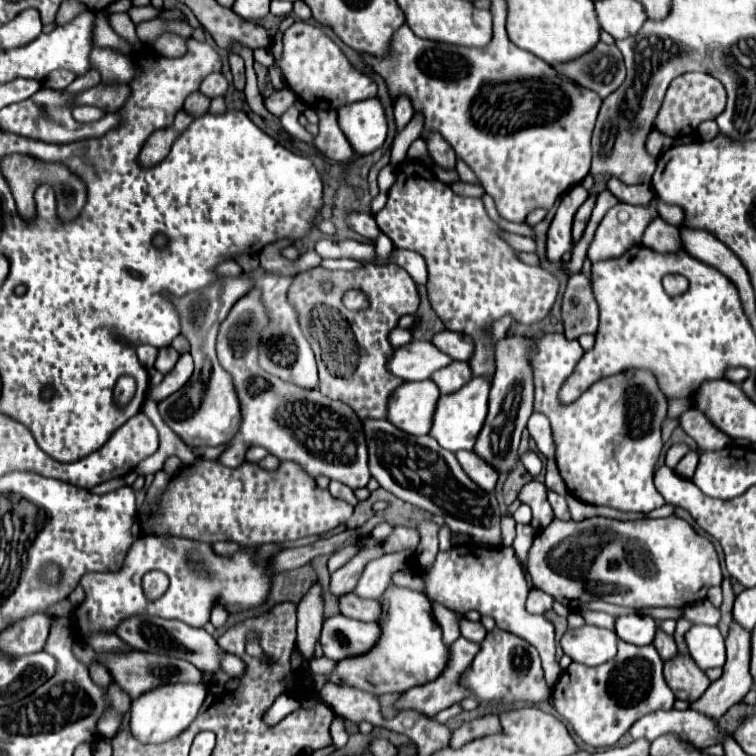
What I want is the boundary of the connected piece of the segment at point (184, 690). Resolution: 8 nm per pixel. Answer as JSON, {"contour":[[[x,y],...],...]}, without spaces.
{"contour":[[[175,684],[175,686],[159,686],[159,690],[151,690],[151,694],[143,694],[131,702],[131,732],[141,742],[167,742],[173,736],[181,734],[197,716],[207,694],[205,684]]]}

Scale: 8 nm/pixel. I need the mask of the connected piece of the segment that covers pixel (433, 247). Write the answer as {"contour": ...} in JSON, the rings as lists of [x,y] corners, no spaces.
{"contour":[[[407,160],[397,168],[397,180],[389,190],[389,200],[381,212],[375,214],[375,220],[383,234],[387,234],[397,248],[413,250],[425,258],[427,264],[427,294],[433,310],[441,318],[447,330],[461,332],[473,338],[473,356],[469,360],[473,376],[487,376],[493,380],[495,374],[495,352],[491,338],[483,338],[483,326],[491,326],[495,318],[511,314],[513,320],[523,324],[533,324],[543,320],[555,298],[557,298],[557,280],[553,274],[543,268],[531,268],[517,258],[517,252],[499,238],[499,226],[487,216],[483,202],[479,198],[463,198],[451,192],[447,184],[437,180],[421,160]]]}

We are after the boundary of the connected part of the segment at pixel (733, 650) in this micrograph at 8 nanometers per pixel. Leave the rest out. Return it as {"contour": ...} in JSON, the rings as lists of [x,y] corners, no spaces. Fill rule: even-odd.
{"contour":[[[731,620],[729,624],[729,634],[725,638],[727,644],[727,662],[723,666],[723,676],[715,682],[711,682],[711,686],[707,688],[707,692],[691,704],[693,710],[699,710],[701,714],[719,720],[733,704],[741,702],[743,696],[751,690],[753,686],[753,678],[749,674],[749,660],[751,660],[751,632],[743,630],[743,626],[739,626],[735,620]]]}

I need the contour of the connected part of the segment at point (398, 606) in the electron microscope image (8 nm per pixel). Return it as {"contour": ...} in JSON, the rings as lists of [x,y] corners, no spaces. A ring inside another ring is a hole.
{"contour":[[[391,584],[379,602],[383,604],[383,614],[377,622],[381,628],[379,646],[363,654],[363,658],[345,658],[337,664],[335,672],[329,678],[311,676],[315,690],[321,690],[325,682],[337,682],[357,686],[373,694],[407,692],[409,688],[427,684],[441,674],[449,658],[449,648],[441,642],[441,628],[431,616],[431,604],[427,596]]]}

